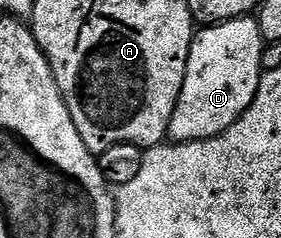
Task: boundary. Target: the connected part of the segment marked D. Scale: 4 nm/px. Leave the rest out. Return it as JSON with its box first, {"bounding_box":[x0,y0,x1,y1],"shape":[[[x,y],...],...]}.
{"bounding_box":[169,18,264,143],"shape":[[[257,18],[224,21],[197,32],[188,53],[188,69],[176,113],[172,113],[169,138],[176,143],[204,141],[224,133],[252,105],[262,80],[264,40]]]}

